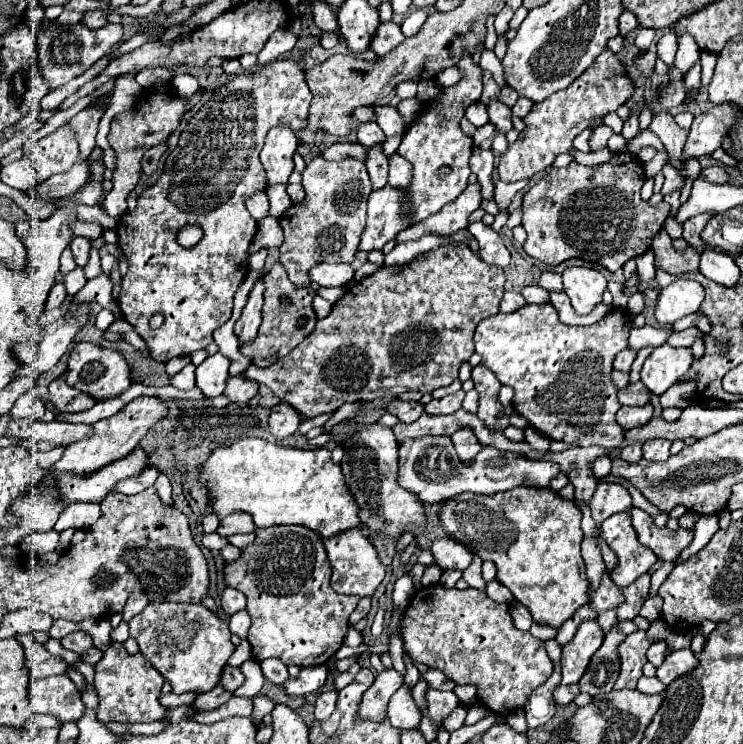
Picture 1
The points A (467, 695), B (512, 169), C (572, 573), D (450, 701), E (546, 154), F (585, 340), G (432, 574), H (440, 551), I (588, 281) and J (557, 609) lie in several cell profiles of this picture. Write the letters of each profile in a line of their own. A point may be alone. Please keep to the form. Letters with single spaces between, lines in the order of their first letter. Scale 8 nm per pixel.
A
B E
C J
D
F
G
H
I

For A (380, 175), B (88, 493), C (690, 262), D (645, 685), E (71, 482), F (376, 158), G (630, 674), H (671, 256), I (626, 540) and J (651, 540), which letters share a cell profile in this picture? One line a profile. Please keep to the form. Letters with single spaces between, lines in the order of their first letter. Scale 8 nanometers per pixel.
A F
B E
C H
D
G
I
J

